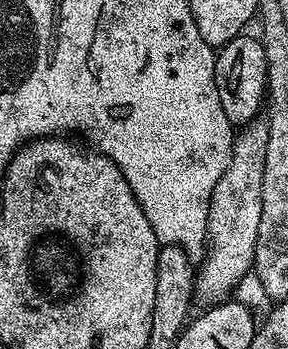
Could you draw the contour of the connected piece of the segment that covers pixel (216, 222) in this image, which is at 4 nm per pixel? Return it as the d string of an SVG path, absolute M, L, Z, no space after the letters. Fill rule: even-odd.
M266 121L245 124L235 134L232 157L224 177L212 191L208 211L208 242L204 258L196 271L196 295L213 305L225 300L226 295L245 275L251 274L256 253L256 233L260 233L260 209L262 208L262 178L264 155L268 145L269 125Z

